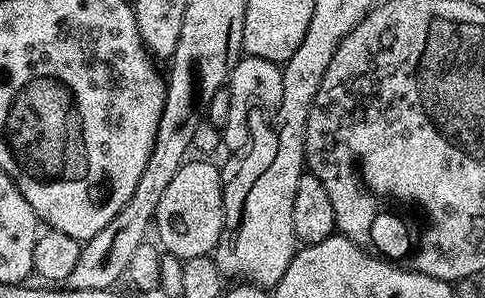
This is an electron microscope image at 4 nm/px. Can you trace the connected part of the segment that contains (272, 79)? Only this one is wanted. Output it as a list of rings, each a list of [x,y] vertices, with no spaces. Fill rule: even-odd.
[[[247,55],[240,58],[231,71],[229,90],[213,93],[205,112],[206,122],[215,127],[223,127],[223,143],[228,152],[239,153],[252,142],[251,110],[260,107],[267,113],[274,112],[281,105],[281,89],[283,88],[283,68],[273,61],[265,61],[261,57]],[[231,91],[231,95],[230,92]]]

